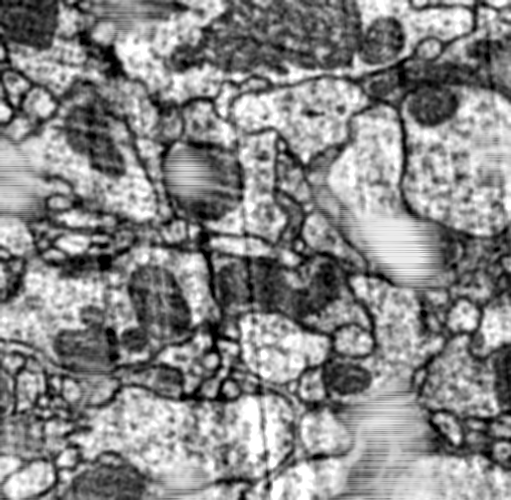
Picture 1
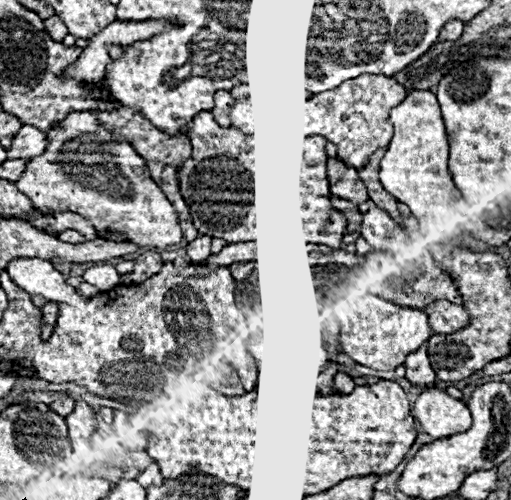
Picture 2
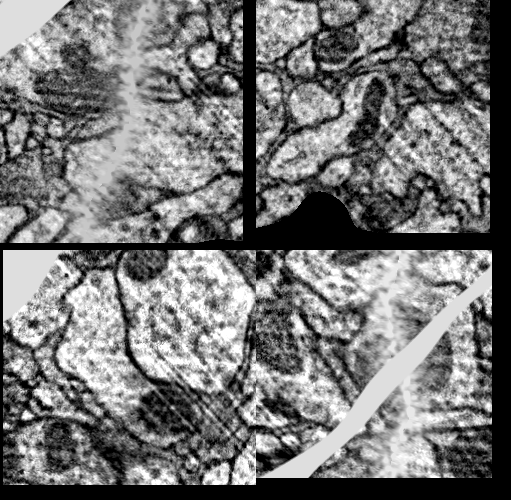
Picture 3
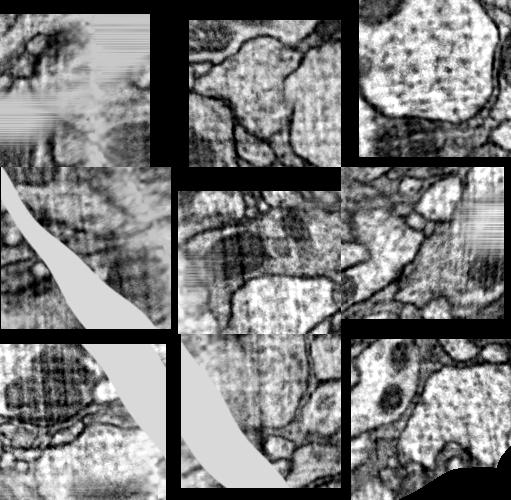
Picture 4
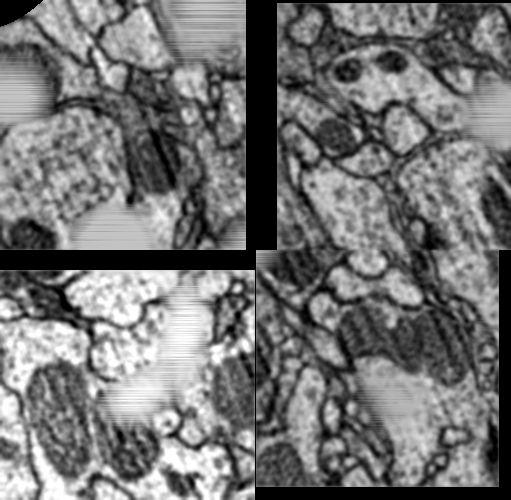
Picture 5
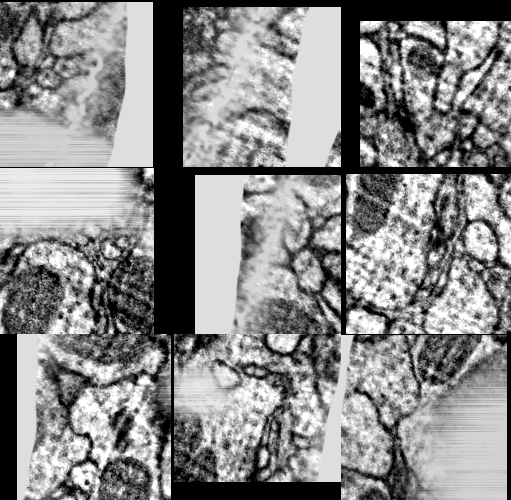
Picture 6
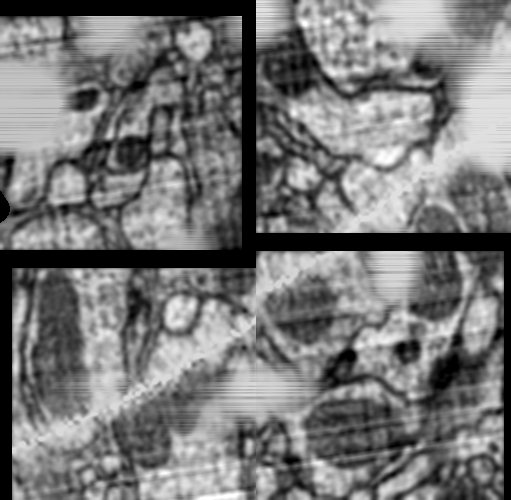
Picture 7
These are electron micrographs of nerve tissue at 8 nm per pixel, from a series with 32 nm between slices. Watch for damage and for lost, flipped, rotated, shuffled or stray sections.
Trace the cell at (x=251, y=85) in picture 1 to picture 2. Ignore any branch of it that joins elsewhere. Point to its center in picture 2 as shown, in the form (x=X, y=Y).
(x=243, y=90)

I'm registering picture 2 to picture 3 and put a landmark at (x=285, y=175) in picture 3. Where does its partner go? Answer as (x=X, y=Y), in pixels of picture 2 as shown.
(x=422, y=490)

